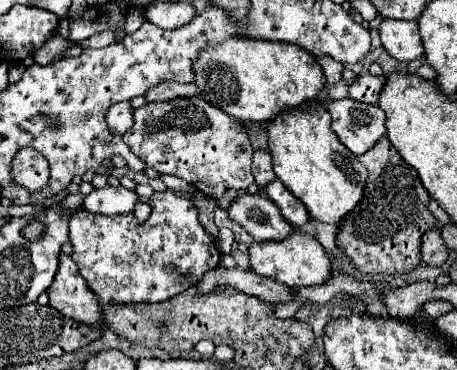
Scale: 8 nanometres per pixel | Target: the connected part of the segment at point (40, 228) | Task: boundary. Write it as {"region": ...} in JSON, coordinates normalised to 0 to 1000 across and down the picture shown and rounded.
{"region":[[[74,592],[70,600],[61,600],[61,611],[48,622],[48,632],[53,632],[61,649],[83,649],[94,638],[96,619],[96,608]]]}

